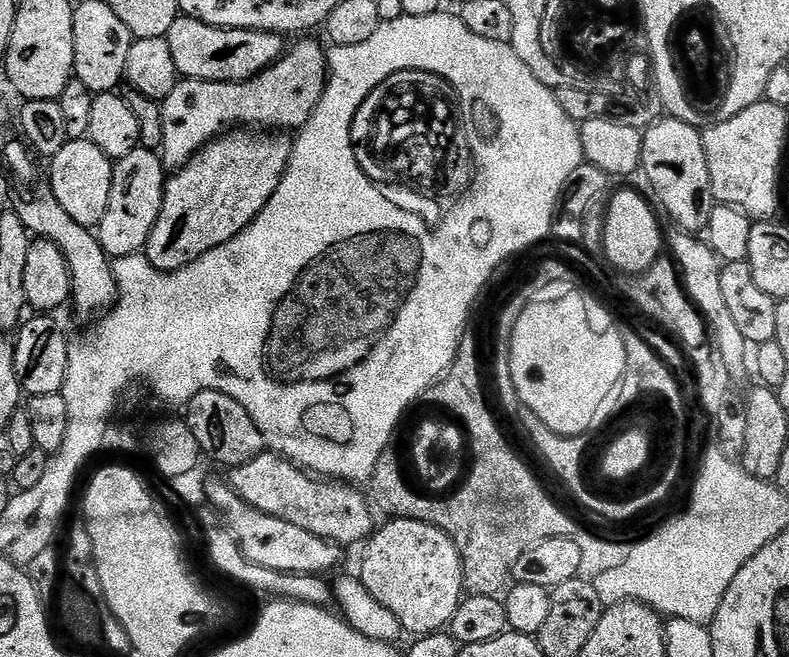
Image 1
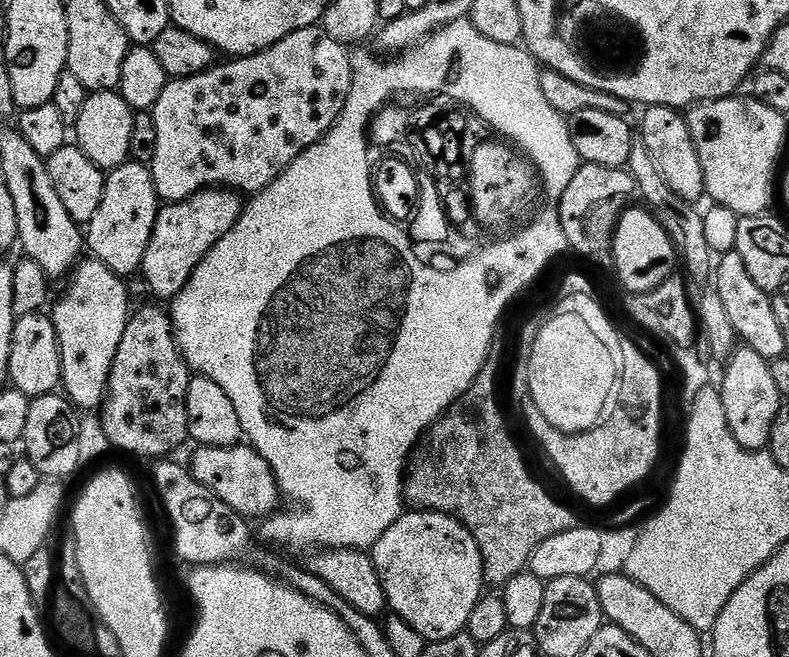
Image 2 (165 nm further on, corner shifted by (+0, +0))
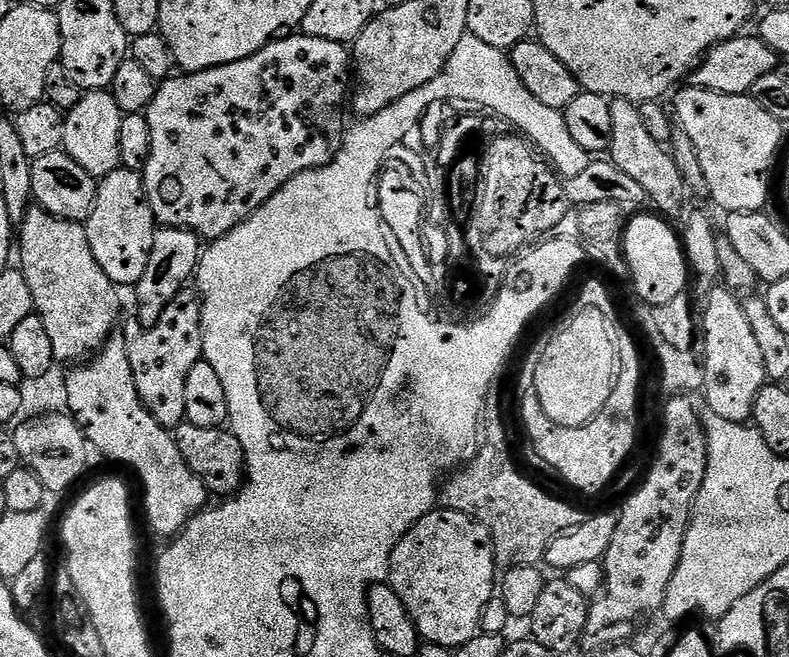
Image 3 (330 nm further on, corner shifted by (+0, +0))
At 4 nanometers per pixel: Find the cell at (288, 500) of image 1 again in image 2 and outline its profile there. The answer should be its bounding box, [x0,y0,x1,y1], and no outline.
[190,442,282,518]

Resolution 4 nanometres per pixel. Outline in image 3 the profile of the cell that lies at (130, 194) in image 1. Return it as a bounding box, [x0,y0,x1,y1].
[84,166,158,286]

